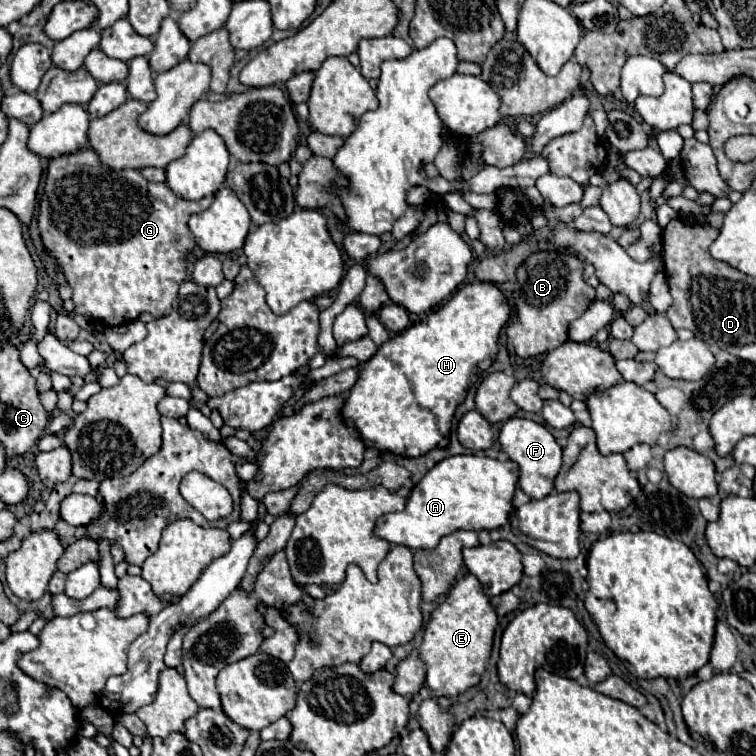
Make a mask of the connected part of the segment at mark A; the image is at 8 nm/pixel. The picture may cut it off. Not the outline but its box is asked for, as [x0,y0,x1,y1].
[376,454,520,550]

